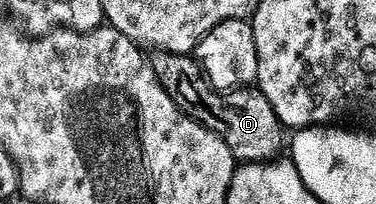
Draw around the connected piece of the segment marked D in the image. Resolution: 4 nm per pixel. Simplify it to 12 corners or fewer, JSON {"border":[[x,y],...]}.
{"border":[[197,58],[153,60],[164,93],[242,163],[281,156],[284,128],[257,89],[206,82]]}

